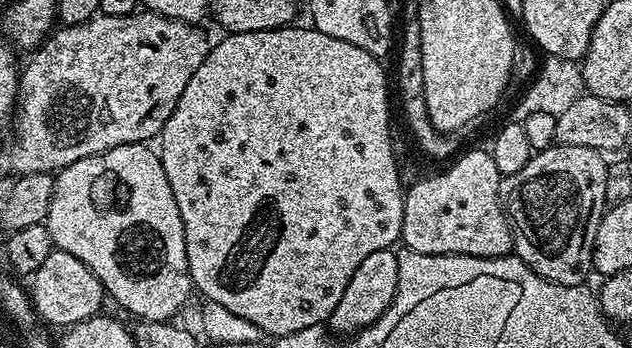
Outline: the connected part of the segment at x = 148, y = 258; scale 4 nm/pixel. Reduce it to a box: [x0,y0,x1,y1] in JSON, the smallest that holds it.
[44,143,192,320]

